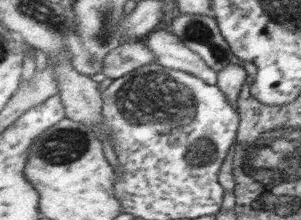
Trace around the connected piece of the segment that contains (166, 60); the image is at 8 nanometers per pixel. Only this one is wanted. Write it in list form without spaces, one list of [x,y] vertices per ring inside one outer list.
[[[160,26],[142,36],[146,48],[154,54],[154,63],[158,65],[192,73],[206,84],[216,85],[217,73],[212,71],[197,54],[188,50],[180,39]]]

